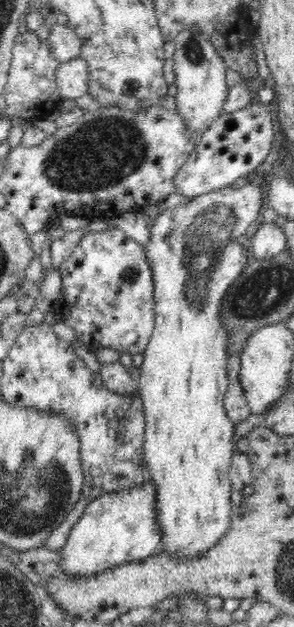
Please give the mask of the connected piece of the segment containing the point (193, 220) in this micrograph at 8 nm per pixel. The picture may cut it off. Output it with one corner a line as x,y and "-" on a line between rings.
250,183
242,188
225,187
222,190
203,194
191,199
188,203
166,209
158,214
150,230
150,241
146,244
146,255
152,270
154,282
154,309
155,324
151,338
143,352
143,362
140,366
140,381
138,384
139,395
143,401
143,411
146,419
146,432
144,437
144,462
148,467
147,480
155,485
155,503
157,503
157,523
159,523
164,538
163,553
169,553
169,557
177,559
198,559
209,548
213,548
231,528
231,492
232,484
228,479
230,465
235,452
233,451
233,438
236,425
229,419
224,408
225,395
229,389
227,377
227,346
229,346
229,331
225,323
221,321
221,300
225,298
229,286
235,282
235,278
241,276
243,268
247,266
249,258
247,250
241,246
237,238
247,232
247,228
261,217
261,206
265,204
266,196
261,188
261,183

